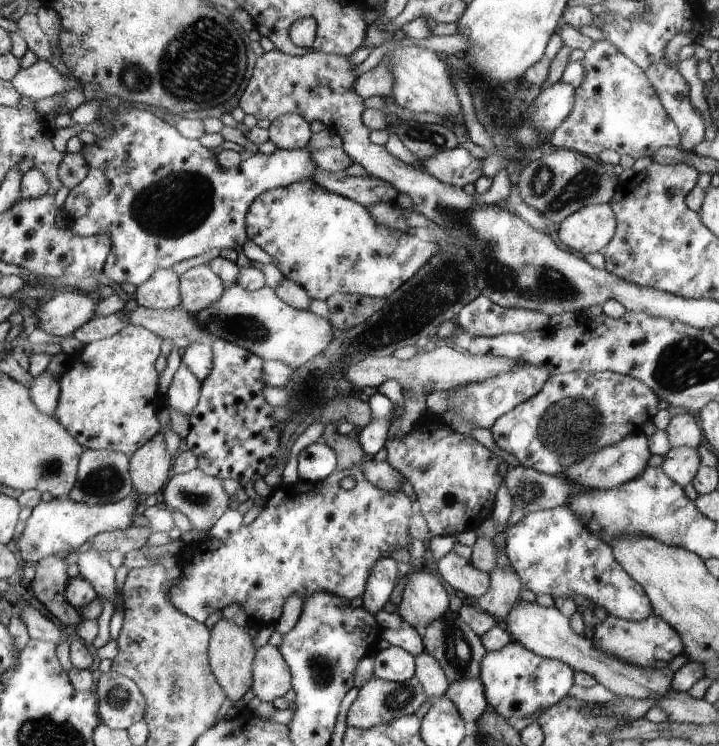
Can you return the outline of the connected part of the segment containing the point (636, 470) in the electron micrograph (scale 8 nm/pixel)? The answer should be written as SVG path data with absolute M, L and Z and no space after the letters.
M642 432L638 434L629 434L618 442L611 445L604 445L601 449L587 454L574 464L567 466L563 474L570 482L578 482L586 488L609 489L620 486L633 478L640 477L649 468L648 459L651 452L647 436Z

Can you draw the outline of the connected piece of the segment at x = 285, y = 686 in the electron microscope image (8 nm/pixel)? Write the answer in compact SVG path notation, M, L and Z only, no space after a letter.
M269 643L261 644L253 660L253 696L272 703L291 688L292 671L280 648Z

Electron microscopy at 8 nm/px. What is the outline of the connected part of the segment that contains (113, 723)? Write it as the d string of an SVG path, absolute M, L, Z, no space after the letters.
M114 671L102 673L96 682L98 695L98 714L101 721L111 729L127 729L134 723L139 723L145 717L147 702L138 685L127 676L116 674Z

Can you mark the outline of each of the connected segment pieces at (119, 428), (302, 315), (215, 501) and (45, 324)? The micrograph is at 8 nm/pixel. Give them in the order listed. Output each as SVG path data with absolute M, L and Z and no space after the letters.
M133 324L126 325L117 335L99 341L92 341L90 344L87 344L84 350L77 352L71 357L66 373L63 373L58 380L59 397L55 410L55 418L57 421L61 423L71 435L76 436L77 441L86 449L95 451L120 451L131 457L145 442L148 442L150 438L160 432L160 422L158 422L158 418L156 418L156 404L154 404L154 400L156 400L156 380L158 380L154 362L156 362L156 358L160 356L160 344L162 344L161 336L154 334L153 331L146 327Z
M227 284L217 303L190 314L200 326L204 325L213 340L226 339L265 361L280 361L294 369L312 361L335 338L334 326L329 320L308 309L291 307L268 285L247 291L241 286Z
M200 467L190 472L174 473L166 483L165 489L160 492L160 502L167 505L172 511L182 512L192 523L192 526L200 532L210 531L215 522L230 507L230 496L222 487L222 480L214 475L205 473Z
M76 291L60 293L42 302L36 310L32 311L34 318L36 318L35 328L44 330L44 332L48 332L52 336L72 335L77 328L80 328L80 326L92 318L96 305L97 303L90 296L78 294Z

